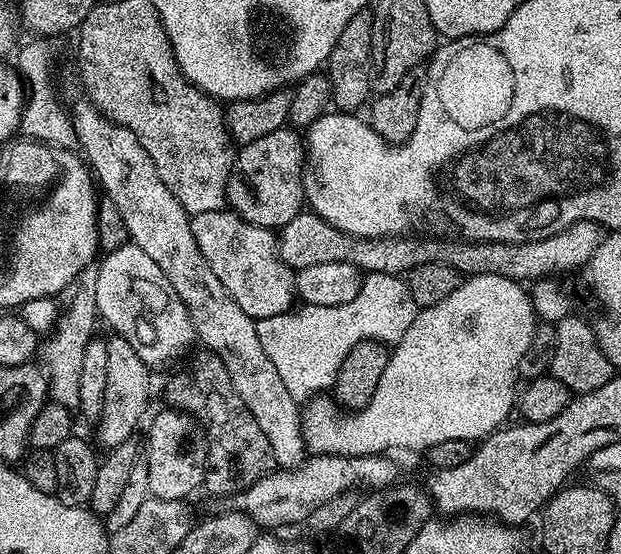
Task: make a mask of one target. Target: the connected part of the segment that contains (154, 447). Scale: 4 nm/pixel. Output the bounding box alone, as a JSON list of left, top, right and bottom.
[143,409,209,501]

